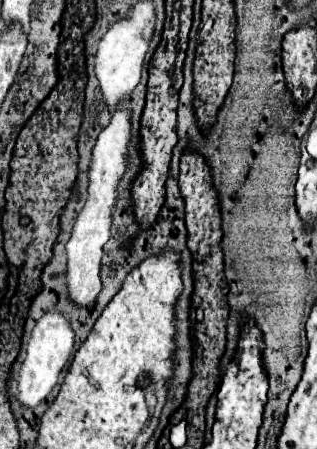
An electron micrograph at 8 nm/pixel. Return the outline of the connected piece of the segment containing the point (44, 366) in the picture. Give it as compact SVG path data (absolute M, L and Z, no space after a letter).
M58 311L46 313L36 323L32 337L30 337L30 343L28 343L28 355L20 367L20 373L18 373L18 395L16 395L16 399L20 401L20 405L32 409L32 407L40 405L50 395L50 391L58 383L60 371L64 369L64 365L72 353L72 345L74 345L74 331L72 331L70 323Z

